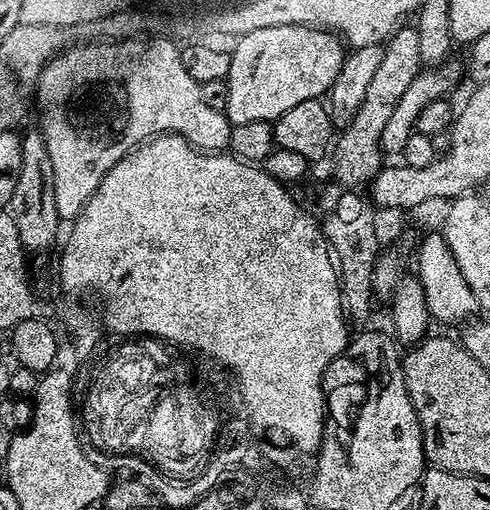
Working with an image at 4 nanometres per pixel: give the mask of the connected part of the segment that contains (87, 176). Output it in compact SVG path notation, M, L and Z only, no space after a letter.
M160 37L69 46L53 55L41 69L34 92L34 107L40 110L38 130L46 141L46 153L50 153L50 169L54 169L54 205L58 205L61 221L75 220L98 185L102 185L102 177L127 157L129 151L155 136L181 135L201 151L220 153L227 148L233 129L227 114L213 105L202 84L186 73L181 48L168 39L156 38Z

